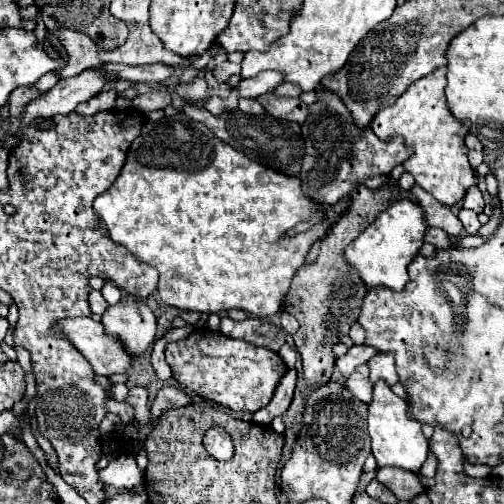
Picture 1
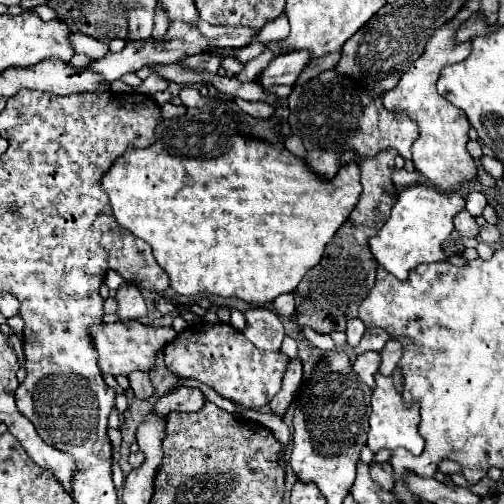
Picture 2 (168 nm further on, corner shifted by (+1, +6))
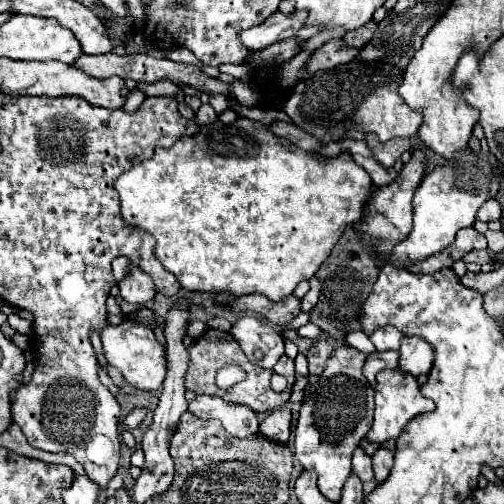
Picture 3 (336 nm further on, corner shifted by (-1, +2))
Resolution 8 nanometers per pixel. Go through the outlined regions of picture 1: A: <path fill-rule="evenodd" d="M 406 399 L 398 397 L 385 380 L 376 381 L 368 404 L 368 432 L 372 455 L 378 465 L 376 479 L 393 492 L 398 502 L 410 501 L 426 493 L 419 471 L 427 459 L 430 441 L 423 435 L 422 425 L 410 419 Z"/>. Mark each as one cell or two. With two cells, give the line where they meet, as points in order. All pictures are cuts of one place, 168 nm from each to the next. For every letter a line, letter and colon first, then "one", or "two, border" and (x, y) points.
A: two, border (378, 468), (380, 466), (392, 465), (412, 470), (418, 474)

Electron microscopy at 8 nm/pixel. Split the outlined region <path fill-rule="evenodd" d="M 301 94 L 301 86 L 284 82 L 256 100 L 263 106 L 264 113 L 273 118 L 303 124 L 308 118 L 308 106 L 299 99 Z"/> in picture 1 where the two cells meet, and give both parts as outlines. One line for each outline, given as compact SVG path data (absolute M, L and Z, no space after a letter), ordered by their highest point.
M284 82L279 87L277 87L275 91L272 91L272 93L278 96L299 98L302 94L302 89L301 86L298 86L295 83Z
M272 92L256 98L264 113L273 118L303 124L308 118L308 106L299 98L278 96Z

